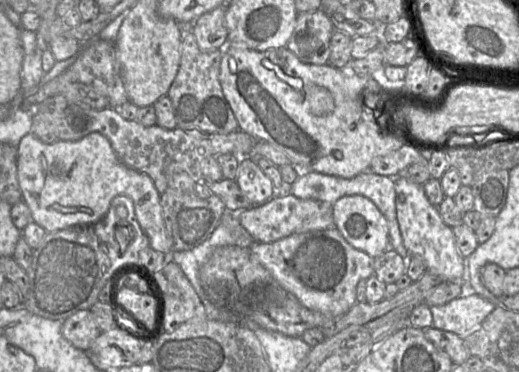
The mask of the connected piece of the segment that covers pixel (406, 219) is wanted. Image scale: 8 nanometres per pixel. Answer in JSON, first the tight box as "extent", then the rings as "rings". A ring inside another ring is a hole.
{"extent":[395,174,466,282],"rings":[[[405,174],[395,179],[396,212],[403,244],[410,256],[419,256],[426,265],[426,272],[436,276],[440,281],[463,282],[466,279],[466,259],[458,252],[453,228],[442,220],[438,207],[432,205],[426,197],[423,185],[410,181]]]}

